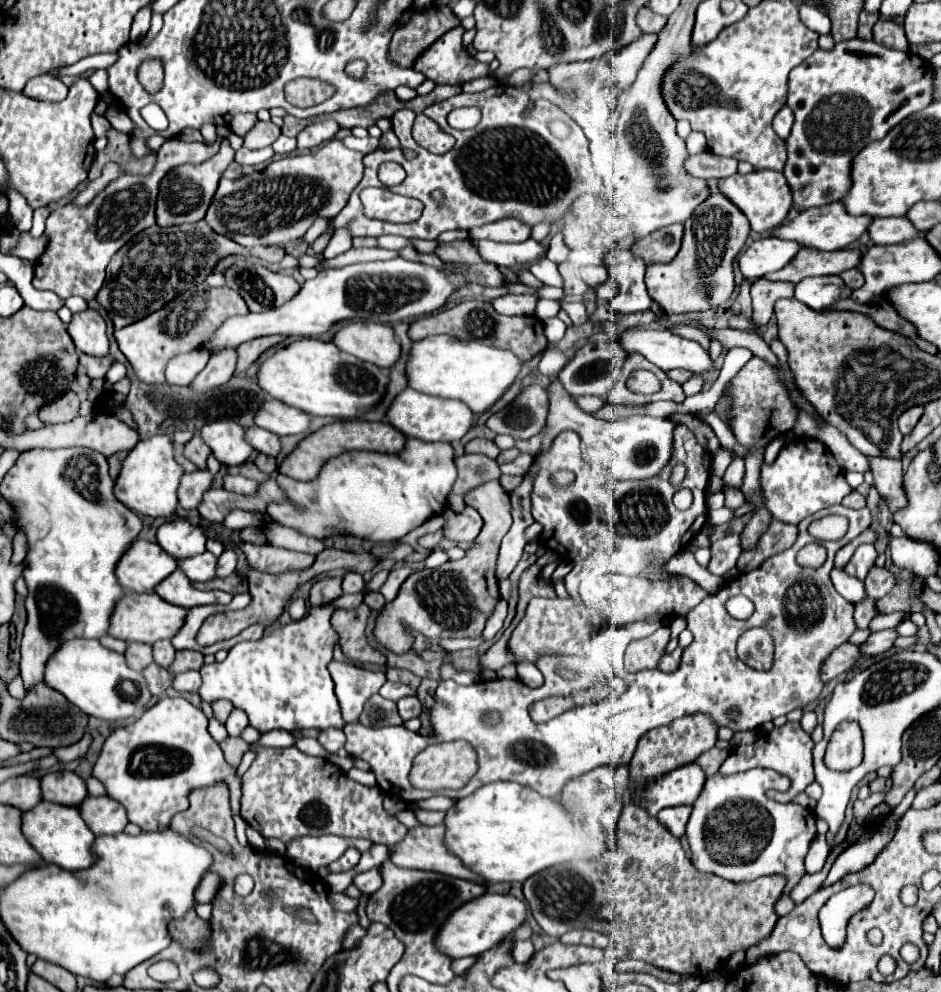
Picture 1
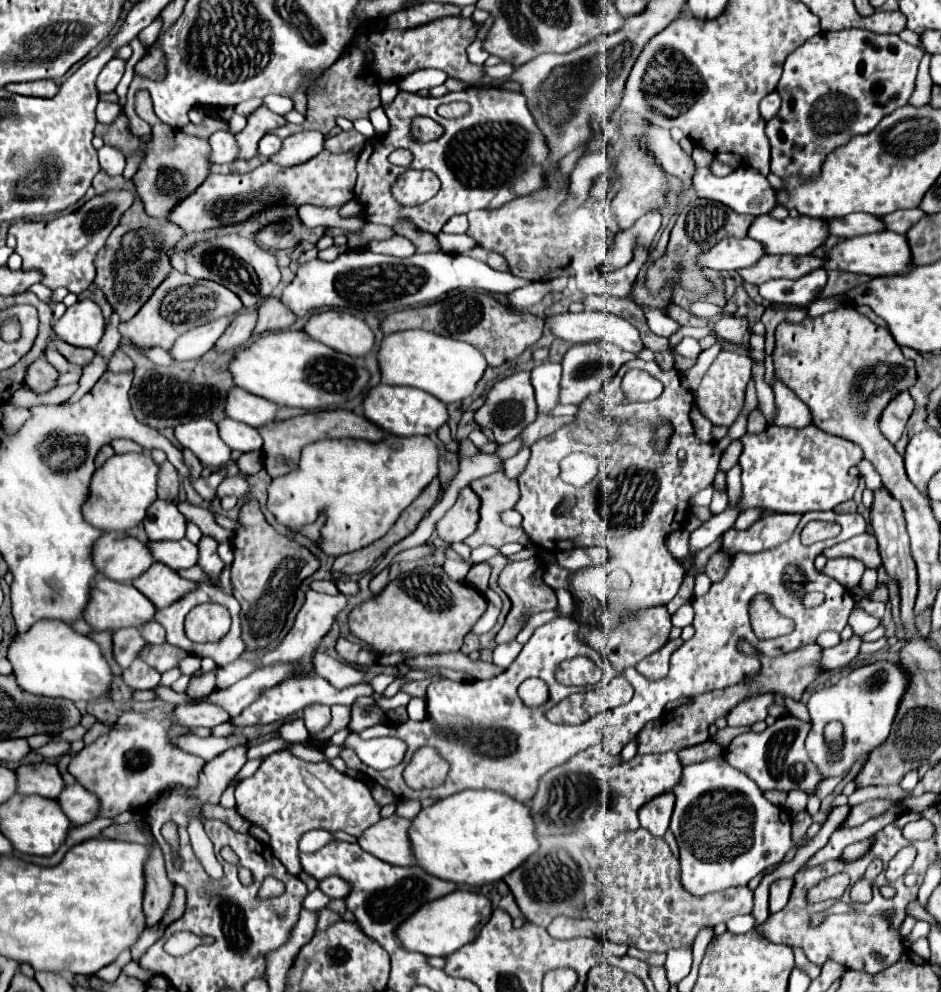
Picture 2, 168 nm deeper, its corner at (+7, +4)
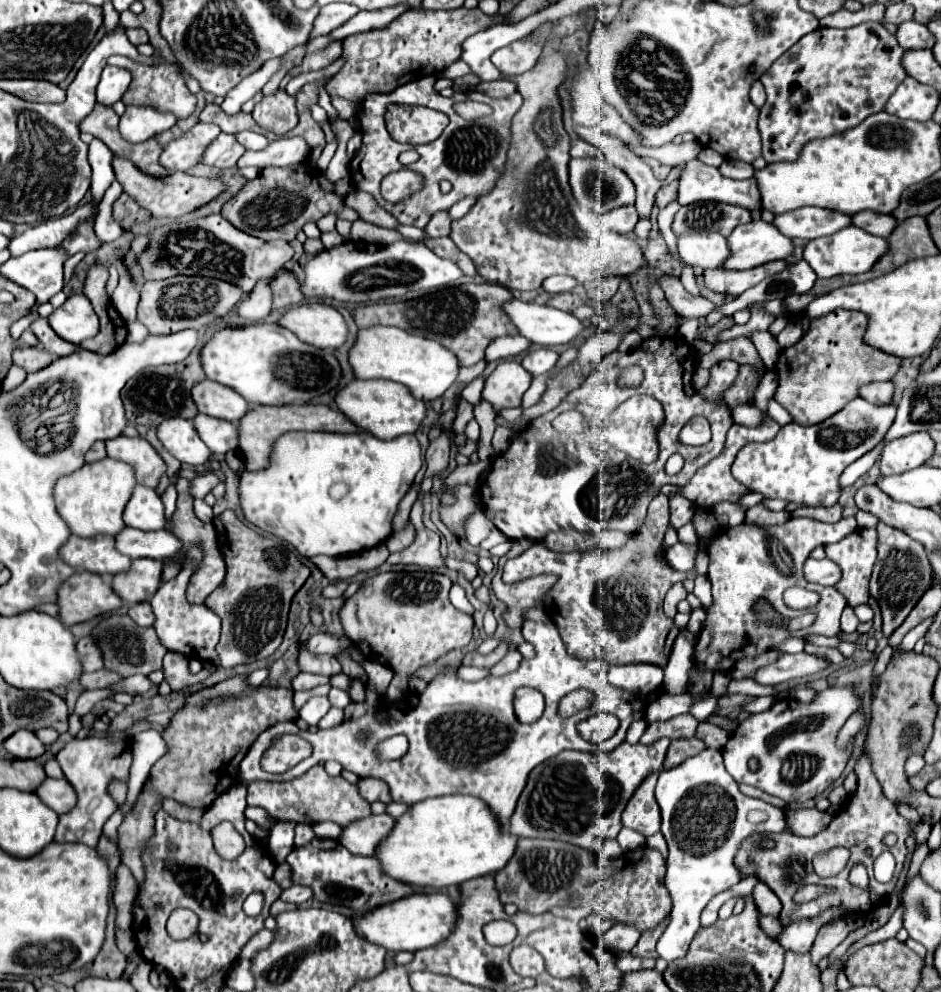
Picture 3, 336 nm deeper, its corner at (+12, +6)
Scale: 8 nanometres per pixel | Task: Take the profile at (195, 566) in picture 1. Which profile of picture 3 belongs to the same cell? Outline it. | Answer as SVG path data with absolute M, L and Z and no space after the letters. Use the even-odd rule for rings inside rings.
M124 527L116 537L116 549L130 559L150 557L150 559L166 559L182 549L182 543L168 535L168 531L140 531L132 527Z

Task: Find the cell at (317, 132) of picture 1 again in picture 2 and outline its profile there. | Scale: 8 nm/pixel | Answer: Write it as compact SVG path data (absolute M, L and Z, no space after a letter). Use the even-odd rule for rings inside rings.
M299 131L295 135L289 135L283 141L281 151L271 155L269 159L283 165L283 167L303 163L303 161L315 157L315 153L319 153L323 149L323 139L325 137L319 131Z

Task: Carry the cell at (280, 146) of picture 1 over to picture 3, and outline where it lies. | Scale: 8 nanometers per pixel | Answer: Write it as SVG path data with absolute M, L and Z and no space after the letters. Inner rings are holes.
M240 131L236 133L236 141L242 143L246 149L252 149L252 151L260 151L262 147L268 145L268 139L260 133L254 133L254 131Z

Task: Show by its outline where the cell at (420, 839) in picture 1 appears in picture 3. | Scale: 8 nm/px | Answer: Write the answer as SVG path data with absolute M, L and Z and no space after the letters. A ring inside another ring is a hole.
M386 813L370 815L346 825L338 837L338 843L354 855L372 855L376 845L390 833L394 819Z

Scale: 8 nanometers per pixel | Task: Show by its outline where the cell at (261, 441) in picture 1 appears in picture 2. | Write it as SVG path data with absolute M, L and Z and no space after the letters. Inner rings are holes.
M223 419L217 425L219 425L219 435L223 437L223 441L235 451L247 453L247 451L259 451L263 447L259 429L251 425L245 425L233 419Z

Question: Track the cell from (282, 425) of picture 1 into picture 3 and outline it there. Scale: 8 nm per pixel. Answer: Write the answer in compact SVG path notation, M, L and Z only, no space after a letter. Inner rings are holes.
M200 381L192 387L192 399L196 403L198 413L226 419L226 421L238 421L246 411L250 409L250 403L242 395L238 395L234 389L220 385L216 381Z

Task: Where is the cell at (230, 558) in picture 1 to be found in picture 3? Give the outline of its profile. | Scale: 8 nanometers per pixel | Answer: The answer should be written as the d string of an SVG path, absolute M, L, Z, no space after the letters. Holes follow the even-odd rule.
M198 549L192 551L192 559L186 561L184 569L170 581L162 583L150 605L152 605L152 611L156 615L154 619L154 629L162 641L162 645L168 649L168 651L176 651L176 653L182 653L186 655L188 659L200 659L200 661L216 661L218 653L216 653L216 643L220 639L220 619L218 615L214 615L214 611L210 611L206 605L190 605L186 603L186 597L184 597L184 591L186 591L186 583L190 579L190 575L194 573L194 567L196 563L200 561L202 553Z

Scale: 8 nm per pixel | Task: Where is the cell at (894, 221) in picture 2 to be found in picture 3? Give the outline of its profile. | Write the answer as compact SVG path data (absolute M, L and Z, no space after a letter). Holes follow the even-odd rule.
M860 211L858 215L852 215L852 225L868 231L870 235L888 237L896 225L896 219L892 215L878 215L874 211Z

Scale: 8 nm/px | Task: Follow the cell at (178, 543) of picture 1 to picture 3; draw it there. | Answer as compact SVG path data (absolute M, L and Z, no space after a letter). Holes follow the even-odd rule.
M134 485L132 495L124 507L122 519L128 527L136 527L142 531L158 531L164 529L164 505L160 495L142 485Z

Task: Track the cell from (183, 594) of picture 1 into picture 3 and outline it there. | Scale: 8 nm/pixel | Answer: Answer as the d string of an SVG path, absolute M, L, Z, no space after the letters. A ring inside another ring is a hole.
M134 559L128 571L114 575L112 589L128 605L148 601L160 585L162 561L156 559Z

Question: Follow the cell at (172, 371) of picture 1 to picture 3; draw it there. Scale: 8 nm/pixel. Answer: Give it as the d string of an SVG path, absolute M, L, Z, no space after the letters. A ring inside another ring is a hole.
M134 321L128 325L128 337L126 341L132 343L132 341L144 341L144 337L148 335L148 329L140 323L140 321Z

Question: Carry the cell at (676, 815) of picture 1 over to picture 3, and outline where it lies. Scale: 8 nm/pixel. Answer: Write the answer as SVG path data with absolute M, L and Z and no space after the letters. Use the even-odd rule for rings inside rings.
M650 773L634 791L622 813L622 827L634 829L646 837L660 831L660 807L654 799L656 779L658 773Z

